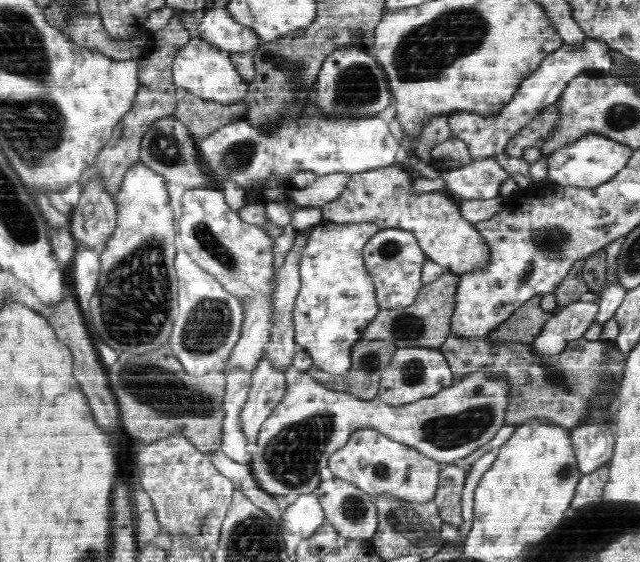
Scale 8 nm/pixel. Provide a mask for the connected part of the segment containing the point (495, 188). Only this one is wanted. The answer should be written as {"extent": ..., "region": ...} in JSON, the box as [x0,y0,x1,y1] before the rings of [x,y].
{"extent":[442,155,512,200],"region":[[[493,155],[443,171],[442,176],[449,186],[446,192],[453,198],[482,200],[500,197],[499,188],[504,181],[512,178]]]}

